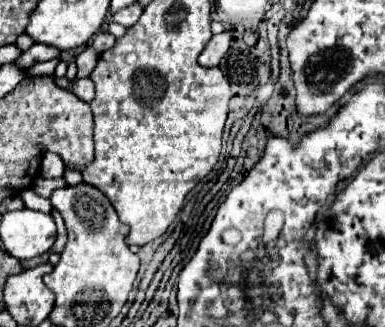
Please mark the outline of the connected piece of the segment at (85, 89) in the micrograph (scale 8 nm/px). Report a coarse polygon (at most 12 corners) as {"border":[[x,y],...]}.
{"border":[[90,78],[74,80],[70,90],[84,102],[94,96]]}

